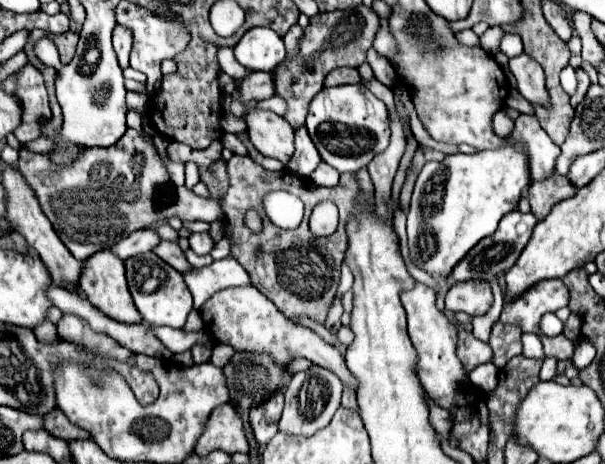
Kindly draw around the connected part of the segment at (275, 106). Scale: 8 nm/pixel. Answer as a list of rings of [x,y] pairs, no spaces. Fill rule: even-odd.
[[[272,96],[272,98],[268,98],[268,100],[260,100],[258,104],[256,104],[256,108],[260,108],[260,110],[270,110],[270,112],[276,112],[276,114],[286,114],[286,102],[282,102],[280,100],[280,96]]]

